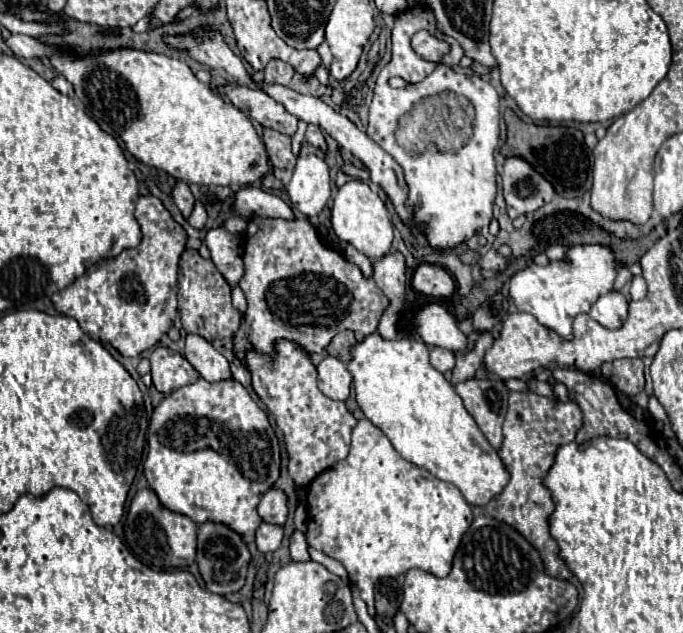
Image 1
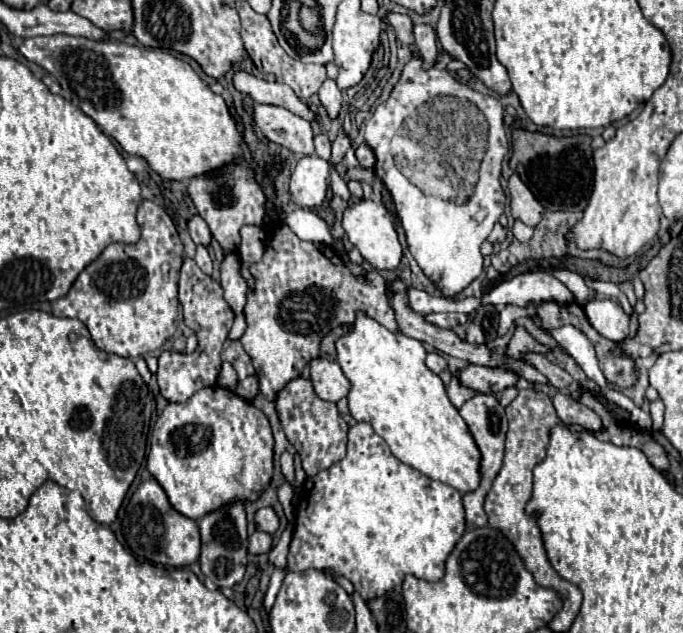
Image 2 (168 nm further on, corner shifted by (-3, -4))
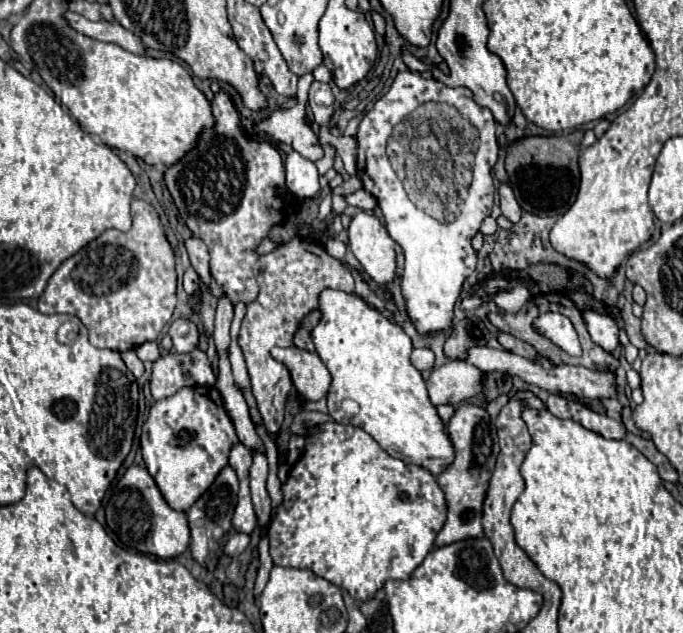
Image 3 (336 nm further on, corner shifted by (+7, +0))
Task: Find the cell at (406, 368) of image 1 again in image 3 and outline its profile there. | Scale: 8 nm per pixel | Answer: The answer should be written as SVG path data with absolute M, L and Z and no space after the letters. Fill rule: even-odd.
M325 289L319 295L319 309L323 317L311 331L311 339L333 377L327 393L329 415L337 423L365 429L391 457L441 475L453 463L455 449L445 423L429 401L423 375L409 361L413 347L401 325L389 323L377 309L367 307L359 295L333 289ZM343 399L357 401L361 411L347 415L341 409Z

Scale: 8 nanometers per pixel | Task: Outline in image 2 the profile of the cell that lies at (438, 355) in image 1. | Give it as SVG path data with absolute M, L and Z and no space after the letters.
M429 353L427 355L427 367L433 371L433 373L441 373L447 369L447 359L439 353Z

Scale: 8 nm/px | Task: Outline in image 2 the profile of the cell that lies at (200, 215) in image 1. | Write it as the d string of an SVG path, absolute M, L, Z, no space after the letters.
M197 247L197 255L195 255L195 263L199 265L199 269L207 275L211 275L211 257L209 251L205 247Z

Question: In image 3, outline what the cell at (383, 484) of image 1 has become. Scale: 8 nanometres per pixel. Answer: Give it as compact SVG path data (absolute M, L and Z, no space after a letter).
M327 421L327 423L319 425L315 429L315 433L305 439L305 451L303 451L301 459L293 465L293 469L291 469L285 485L283 485L283 495L285 495L285 499L283 499L281 507L277 509L277 515L275 515L275 519L271 523L271 529L269 529L273 563L281 565L281 567L297 567L297 569L307 569L309 567L315 575L319 575L319 577L331 581L333 585L345 589L355 601L371 599L385 585L387 579L409 579L411 573L425 561L427 553L433 549L435 537L441 531L441 527L445 525L445 521L447 521L447 499L445 499L445 493L441 491L441 487L437 485L435 477L429 471L425 471L423 467L417 467L417 465L409 465L407 467L401 459L389 457L377 445L377 441L367 431L363 431L361 427L341 425L337 421Z

